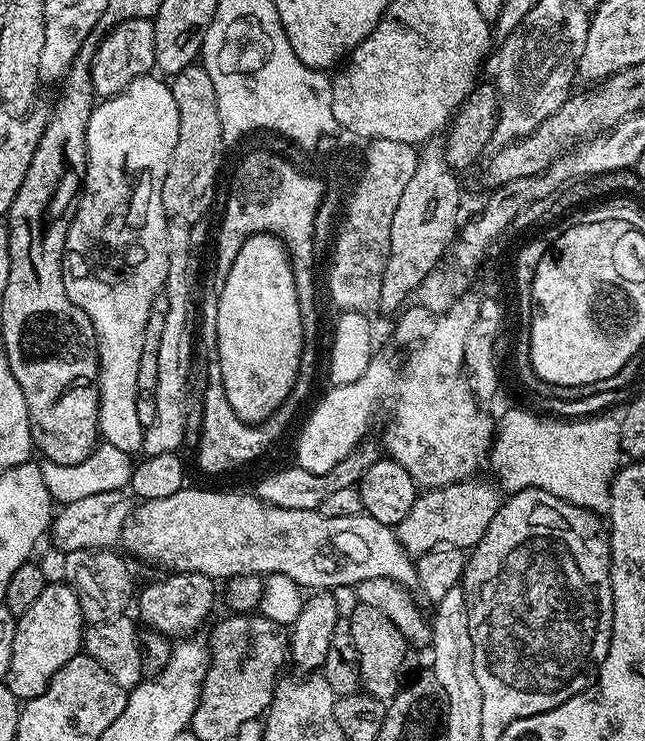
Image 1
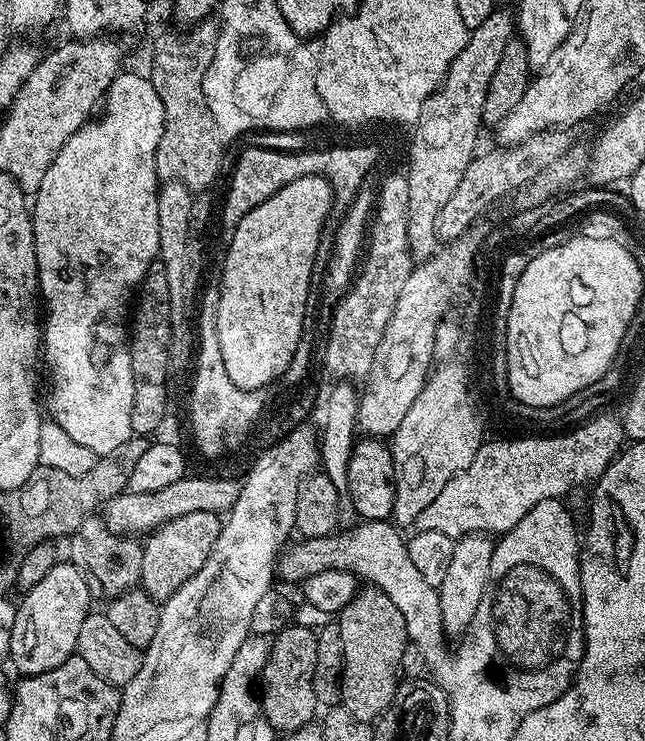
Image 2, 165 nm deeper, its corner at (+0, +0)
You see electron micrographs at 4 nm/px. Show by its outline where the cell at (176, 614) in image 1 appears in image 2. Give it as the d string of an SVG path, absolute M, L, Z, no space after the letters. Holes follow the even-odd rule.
M199 512L198 514L182 514L182 518L174 518L160 528L147 533L142 547L142 574L139 587L151 600L163 602L168 600L185 584L206 562L210 550L220 533L222 520L215 512Z

